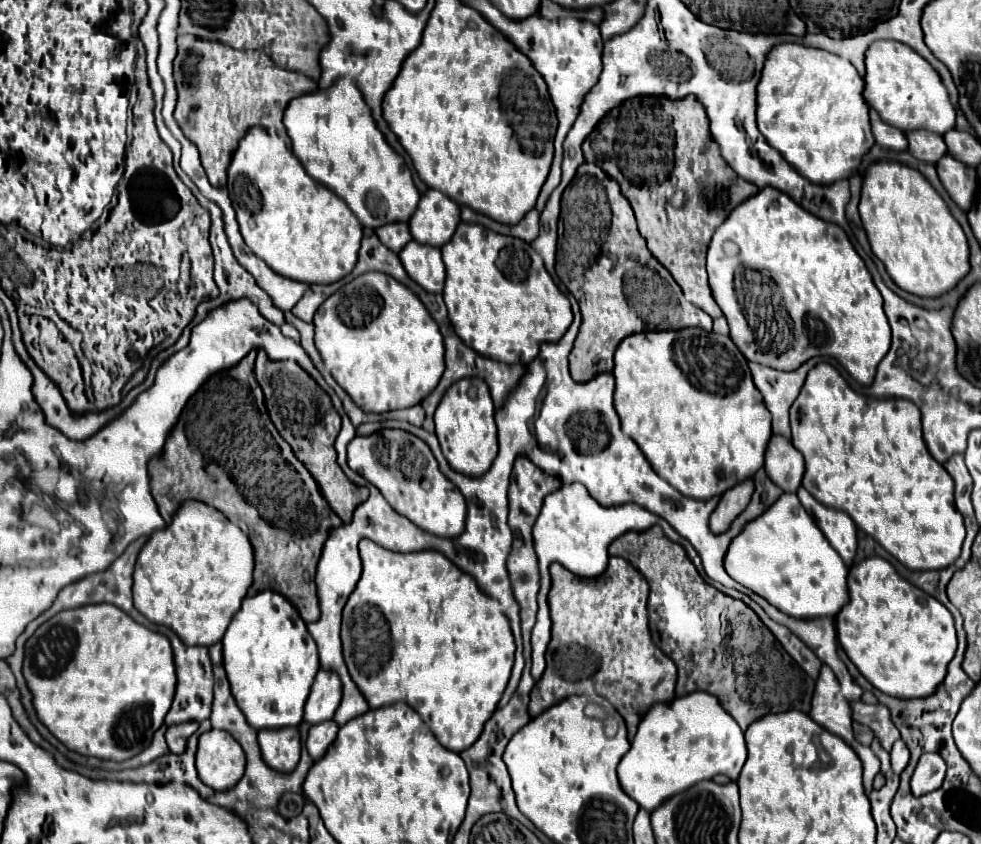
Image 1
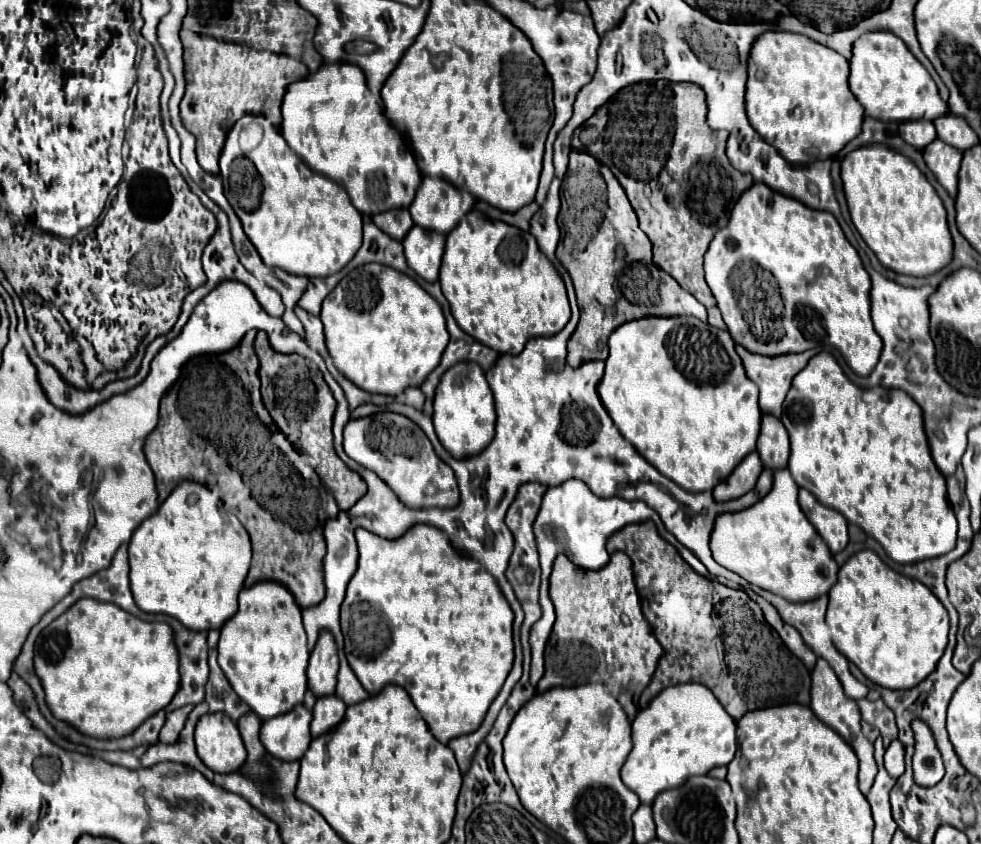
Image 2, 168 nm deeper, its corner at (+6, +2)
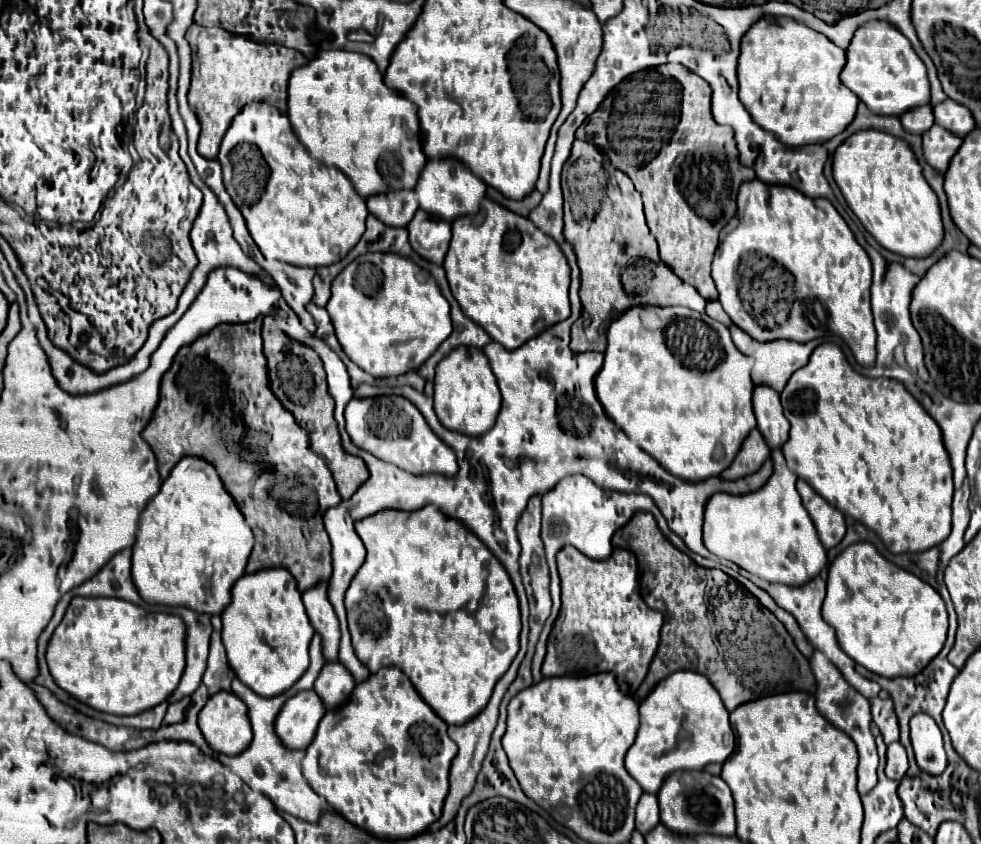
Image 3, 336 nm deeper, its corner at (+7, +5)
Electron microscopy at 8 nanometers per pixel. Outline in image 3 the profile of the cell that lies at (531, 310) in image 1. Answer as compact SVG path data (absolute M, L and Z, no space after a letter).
M490 198L482 200L478 212L460 216L452 222L452 240L444 260L444 268L452 294L460 302L464 314L482 324L490 338L500 342L508 350L522 346L548 326L570 316L570 266L562 248L548 234L536 228L530 218L510 212Z

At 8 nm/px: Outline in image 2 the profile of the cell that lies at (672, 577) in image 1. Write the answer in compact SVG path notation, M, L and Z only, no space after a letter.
M653 521L633 523L613 533L607 541L607 551L623 551L633 561L639 597L653 613L647 621L653 635L665 649L653 681L641 695L641 707L647 707L659 691L677 683L701 683L709 687L735 721L755 709L785 703L809 705L809 671L789 653L779 635L765 621L761 621L763 615L759 605L745 593L743 601L723 601L723 605L715 605L719 607L715 613L723 617L723 657L719 657L715 643L717 627L713 625L711 615L717 583L695 573L677 549L657 533Z

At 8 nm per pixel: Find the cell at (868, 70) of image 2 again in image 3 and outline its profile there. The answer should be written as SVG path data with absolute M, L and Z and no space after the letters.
M868 20L862 24L850 46L846 48L846 66L840 74L844 86L848 86L874 114L894 114L922 106L930 102L930 82L926 66L914 52L910 40L890 22Z

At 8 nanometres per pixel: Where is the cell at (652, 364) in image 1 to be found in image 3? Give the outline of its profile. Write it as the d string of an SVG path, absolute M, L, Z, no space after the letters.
M634 306L610 324L604 366L596 376L596 396L606 414L628 438L670 470L670 474L690 482L718 476L732 464L744 438L756 426L752 414L754 382L750 378L750 358L734 346L724 324L702 312L682 306L658 308L664 322L660 330L646 330L638 314L640 308Z

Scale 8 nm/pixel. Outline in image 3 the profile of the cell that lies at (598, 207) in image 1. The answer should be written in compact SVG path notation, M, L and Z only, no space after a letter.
M576 140L562 170L564 236L572 242L580 266L582 318L572 326L574 352L604 352L606 330L616 314L632 306L686 306L704 312L706 300L682 282L658 256L656 242L644 224L642 198L632 180L608 164L606 156L590 142Z

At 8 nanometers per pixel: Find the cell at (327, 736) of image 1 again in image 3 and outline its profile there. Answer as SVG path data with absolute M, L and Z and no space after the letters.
M340 660L326 662L320 676L314 682L314 690L322 698L326 710L346 702L346 698L348 698L348 694L352 694L354 686L356 686L354 676Z

